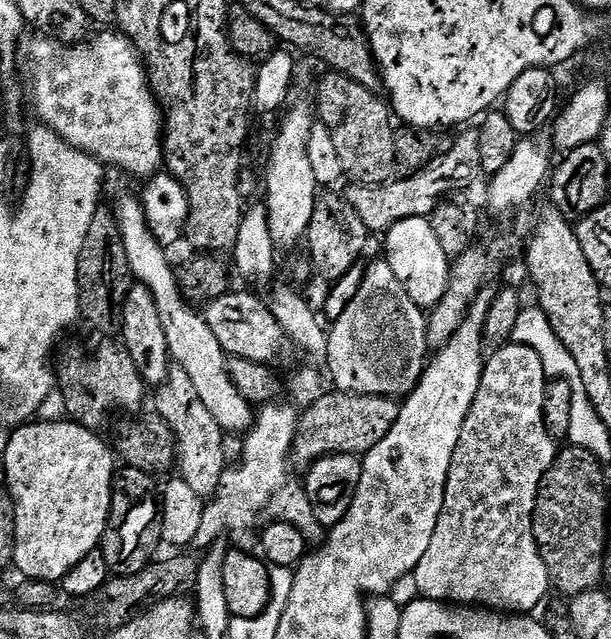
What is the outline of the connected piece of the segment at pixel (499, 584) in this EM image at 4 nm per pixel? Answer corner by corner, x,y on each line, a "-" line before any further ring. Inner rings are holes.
511,341
497,346
493,351
496,352
493,355
491,352
487,356
482,381
478,385
478,397
474,397
474,405
470,405
470,413
462,425
462,437
458,437
458,445
454,449
454,457
450,461
450,469
446,477
446,493
442,501
442,513
438,517
434,537
430,537
430,545
427,547
422,561
418,561
414,574
420,595
425,599
433,599
449,605
475,605
481,609
491,609
501,613
532,613
532,610
543,601
544,594
550,591
548,570
540,556
540,547
534,541
532,514
542,477
546,473
546,469
550,469
550,465
556,460
558,443
546,429
542,417
546,369
542,365
542,359
538,357
538,353
534,353
534,349
530,349
526,345

